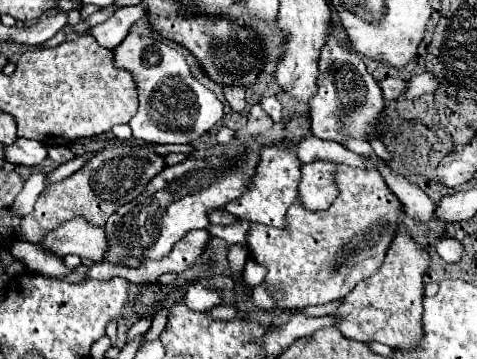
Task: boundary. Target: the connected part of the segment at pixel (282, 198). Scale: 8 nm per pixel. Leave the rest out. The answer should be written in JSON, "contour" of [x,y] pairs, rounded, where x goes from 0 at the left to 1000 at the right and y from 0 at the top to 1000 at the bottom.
{"contour":[[[581,398],[551,404],[543,426],[547,426],[547,454],[539,465],[539,487],[530,499],[530,515],[522,521],[522,532],[505,554],[484,560],[476,571],[476,588],[488,593],[501,610],[522,610],[522,616],[535,616],[535,621],[597,638],[602,632],[602,621],[597,621],[602,582],[627,549],[623,521],[627,521],[627,504],[631,504],[635,454],[614,432],[614,421],[606,421],[606,409],[589,415],[589,409],[581,409]]]}

